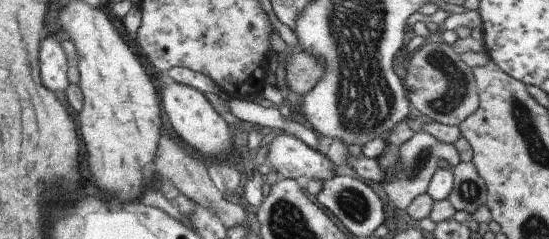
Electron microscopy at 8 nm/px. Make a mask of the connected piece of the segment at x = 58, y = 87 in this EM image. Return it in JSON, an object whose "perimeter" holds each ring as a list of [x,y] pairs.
{"perimeter":[[[62,34],[60,43],[56,35],[50,35],[42,39],[38,49],[38,67],[40,67],[40,79],[50,91],[65,91],[67,82],[67,61],[62,47]]]}

